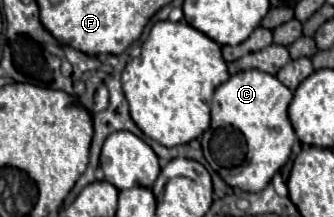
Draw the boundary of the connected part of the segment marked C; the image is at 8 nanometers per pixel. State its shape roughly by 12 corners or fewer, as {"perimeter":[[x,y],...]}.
{"perimeter":[[244,70],[212,98],[202,152],[222,180],[260,192],[298,141],[296,90]]}

